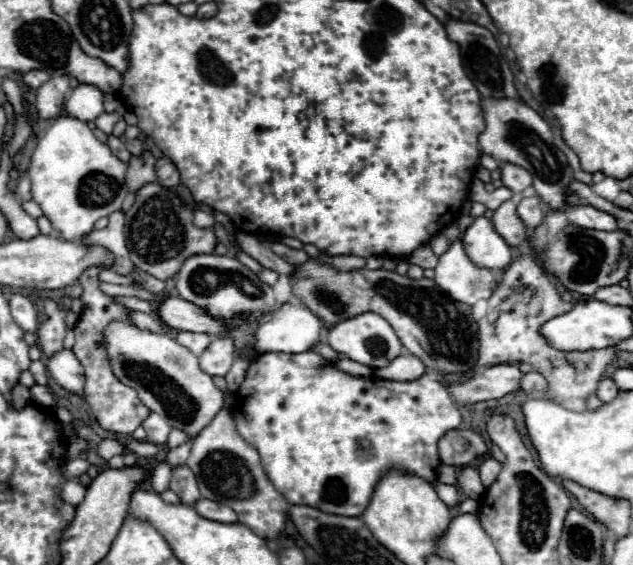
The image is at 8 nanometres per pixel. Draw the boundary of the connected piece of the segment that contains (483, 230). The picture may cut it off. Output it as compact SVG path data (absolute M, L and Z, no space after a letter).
M475 218L463 234L463 248L471 262L479 268L501 270L511 264L511 248L495 232L489 218Z

